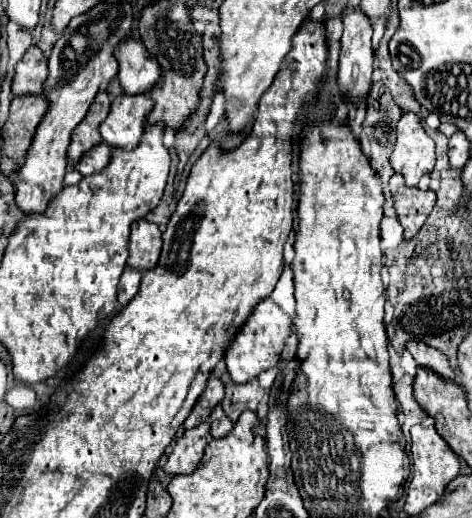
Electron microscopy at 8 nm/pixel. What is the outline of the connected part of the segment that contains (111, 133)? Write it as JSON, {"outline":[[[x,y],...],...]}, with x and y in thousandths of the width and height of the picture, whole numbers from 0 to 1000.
{"outline":[[[252,183],[235,199],[227,230],[214,237],[214,264],[235,284],[282,288],[307,249],[307,230],[324,210],[316,183]]]}

